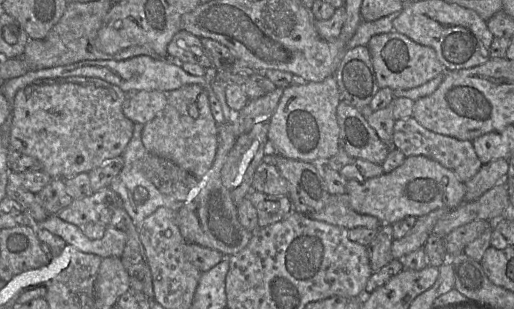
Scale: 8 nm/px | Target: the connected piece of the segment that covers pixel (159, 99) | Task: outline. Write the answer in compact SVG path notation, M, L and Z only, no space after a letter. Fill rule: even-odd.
M138 91L130 94L123 112L134 123L147 124L154 120L167 105L167 93L163 91Z

